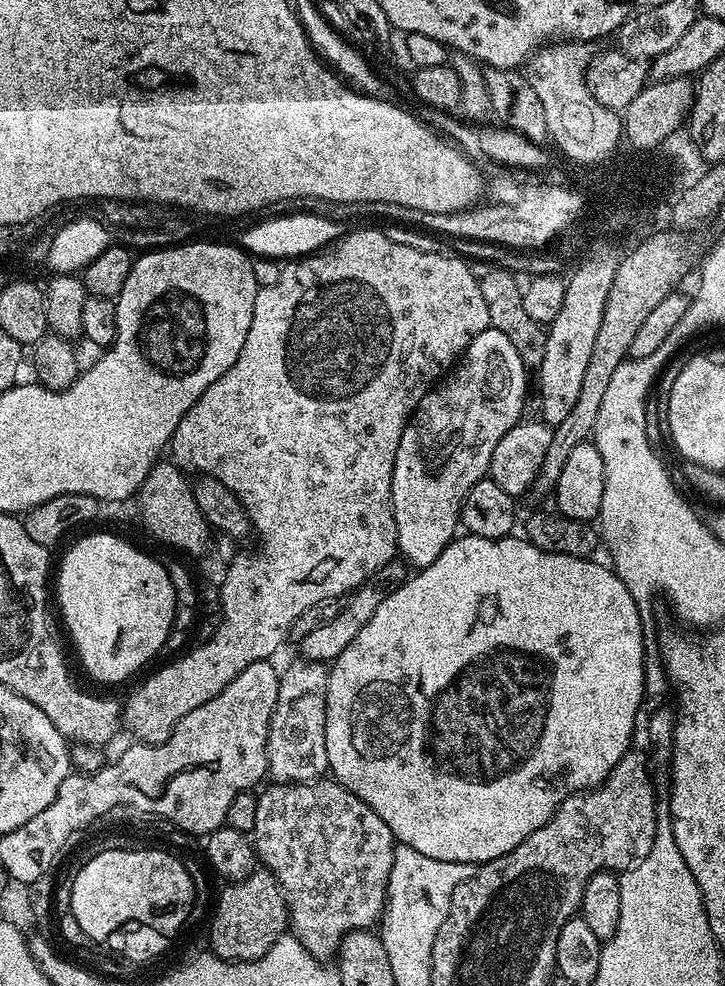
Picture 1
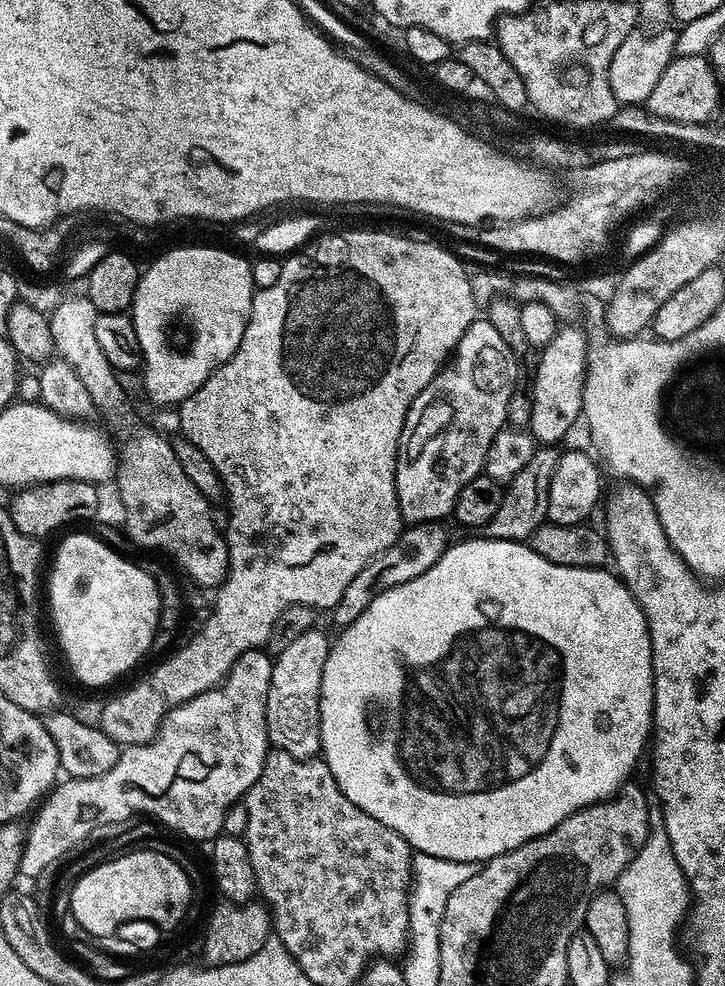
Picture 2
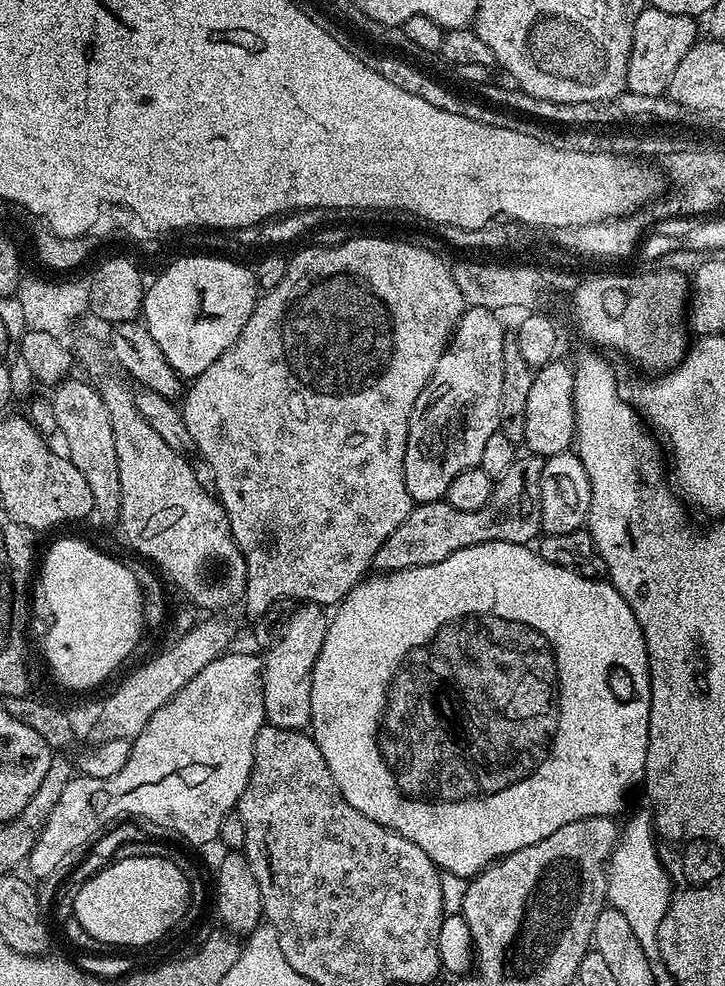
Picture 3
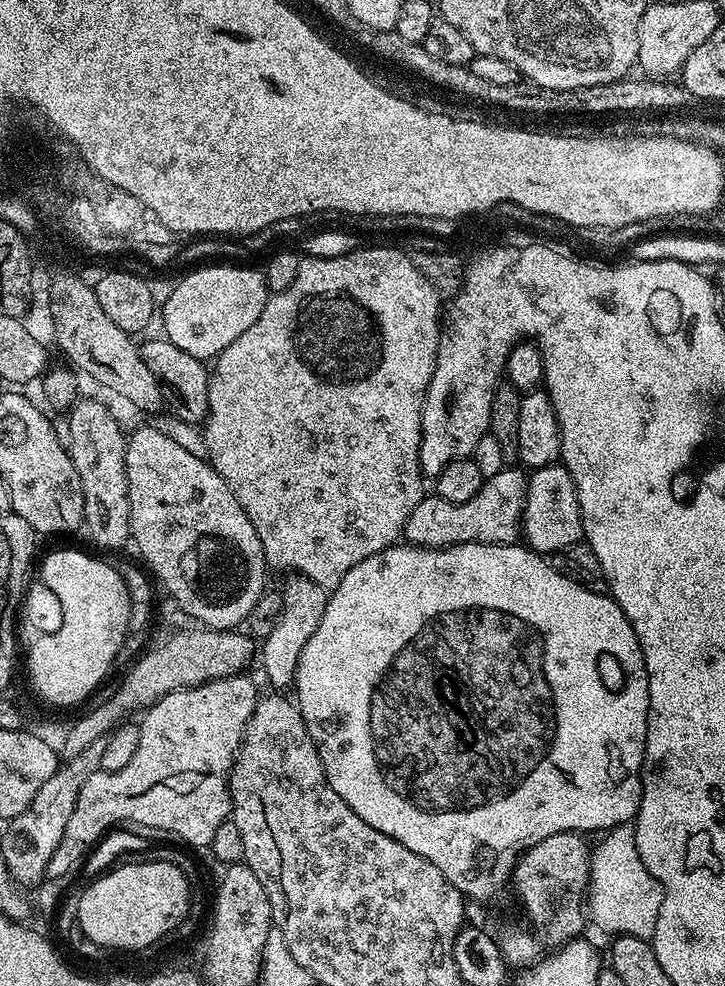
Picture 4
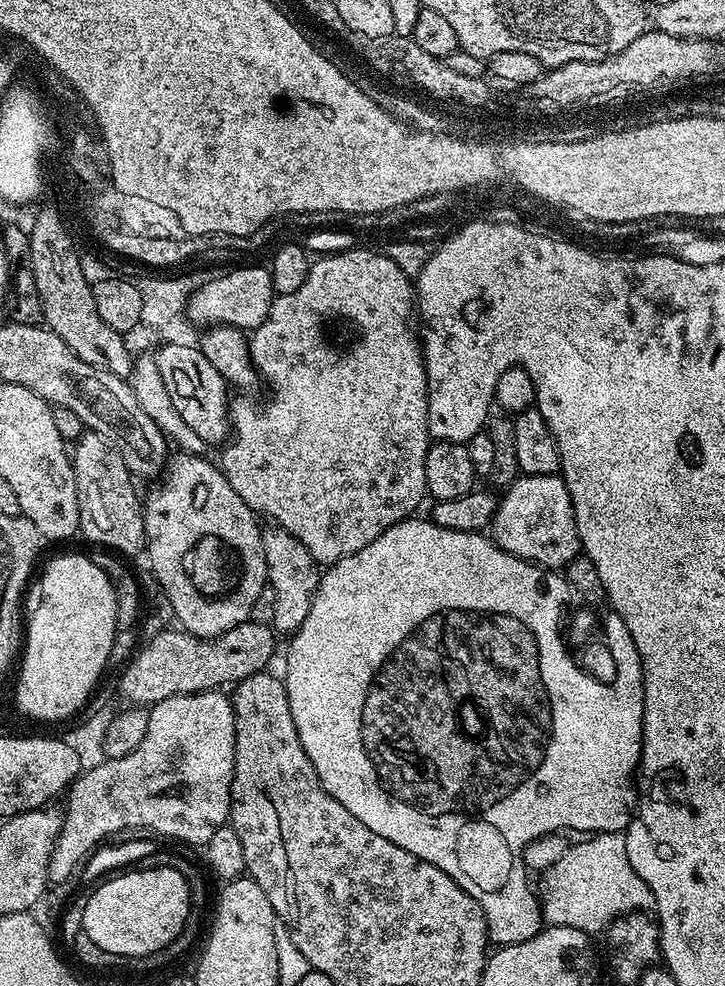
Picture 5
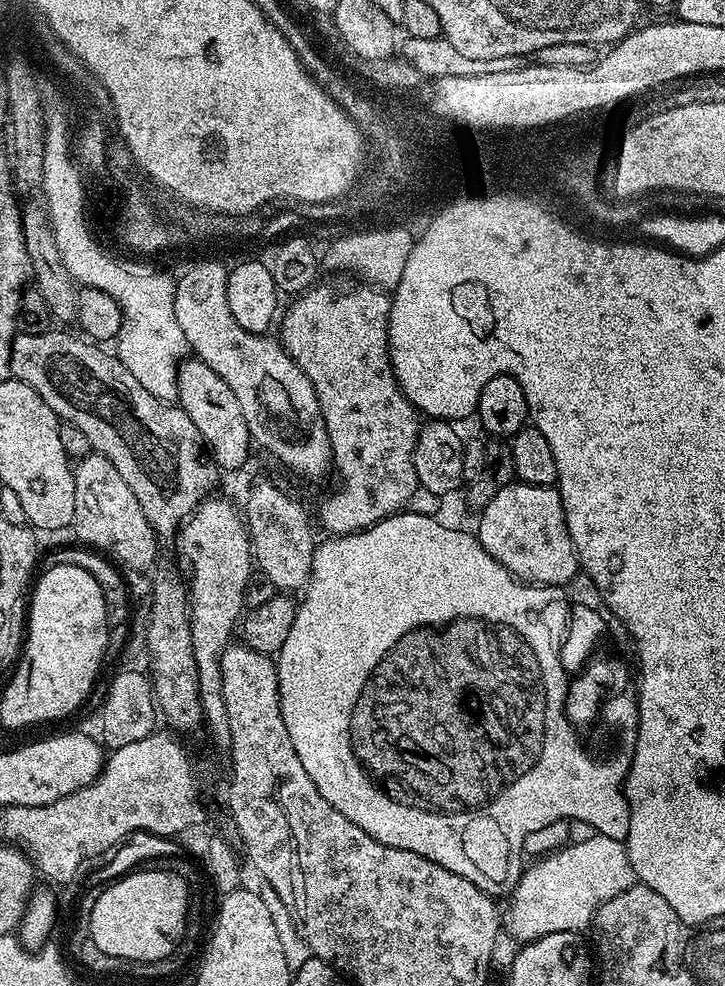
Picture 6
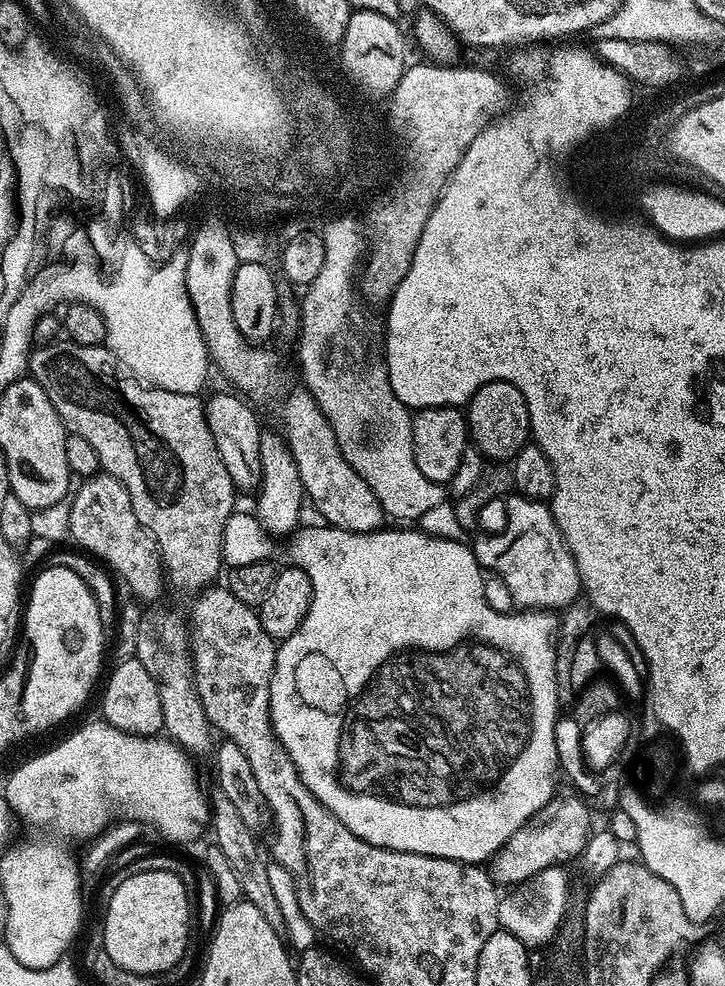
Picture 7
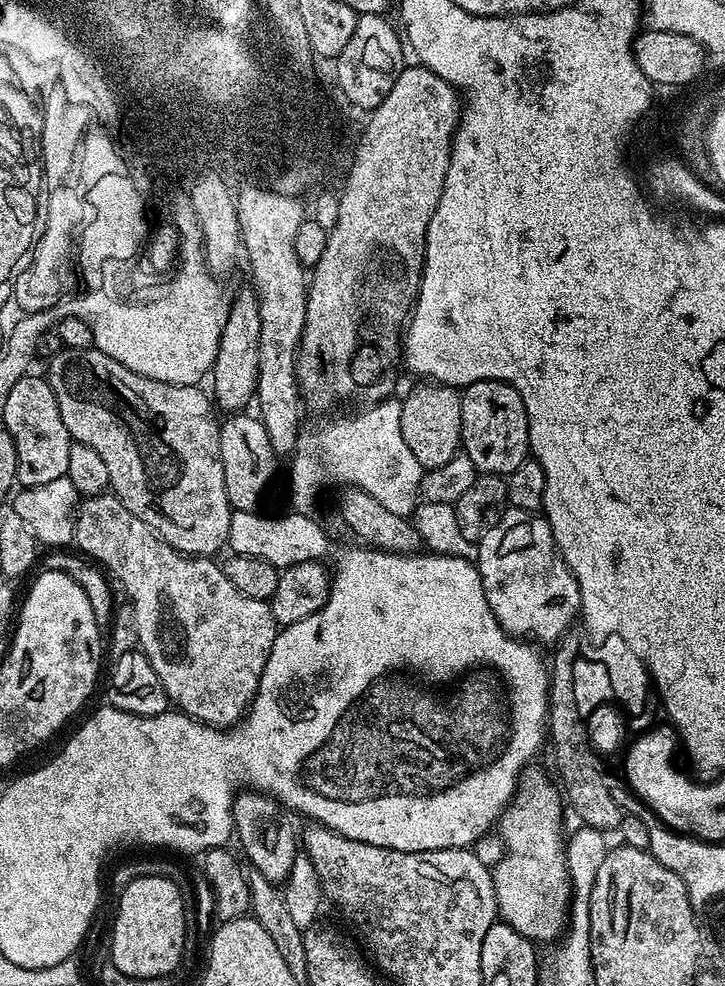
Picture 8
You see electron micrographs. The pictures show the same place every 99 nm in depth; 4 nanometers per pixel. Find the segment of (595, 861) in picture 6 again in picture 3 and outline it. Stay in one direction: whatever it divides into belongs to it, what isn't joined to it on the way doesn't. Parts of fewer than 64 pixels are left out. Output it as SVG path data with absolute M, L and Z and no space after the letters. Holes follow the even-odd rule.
M649 807L638 809L623 825L608 865L608 899L629 920L638 942L649 956L657 953L657 930L672 899L672 883L656 849L655 828Z

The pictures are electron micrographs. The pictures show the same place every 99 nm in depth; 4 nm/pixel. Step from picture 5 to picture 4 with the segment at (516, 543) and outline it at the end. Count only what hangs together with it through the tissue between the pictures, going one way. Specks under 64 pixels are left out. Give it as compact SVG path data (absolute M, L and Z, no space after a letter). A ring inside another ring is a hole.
M557 462L537 468L528 476L528 493L524 503L522 540L533 552L551 554L561 552L584 540L584 523L578 506L574 478L563 463Z

